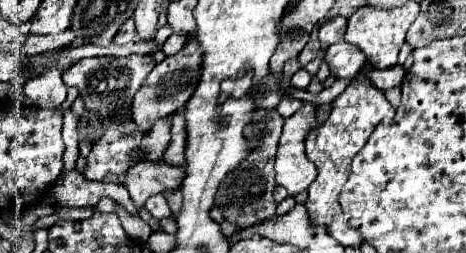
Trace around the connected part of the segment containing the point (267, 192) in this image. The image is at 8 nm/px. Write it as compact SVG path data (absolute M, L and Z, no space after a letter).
M278 110L270 112L266 120L266 132L262 132L262 142L258 150L252 150L250 156L228 174L228 178L222 182L222 188L216 194L216 206L224 210L224 218L234 222L238 228L248 228L262 224L264 220L270 220L276 216L276 200L272 196L274 192L274 154L278 148L278 138L282 132L284 118L278 114Z

